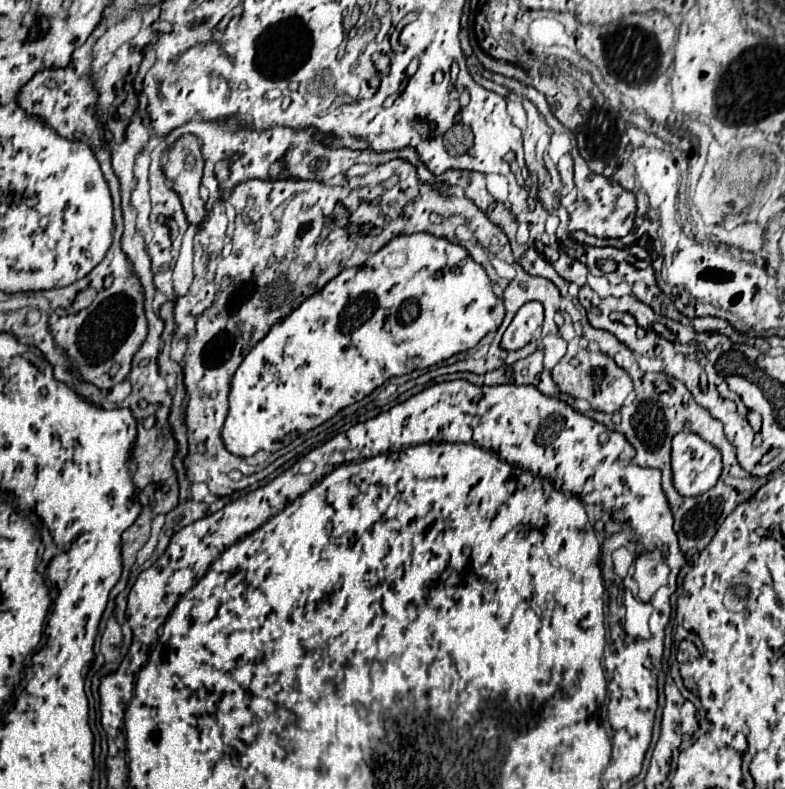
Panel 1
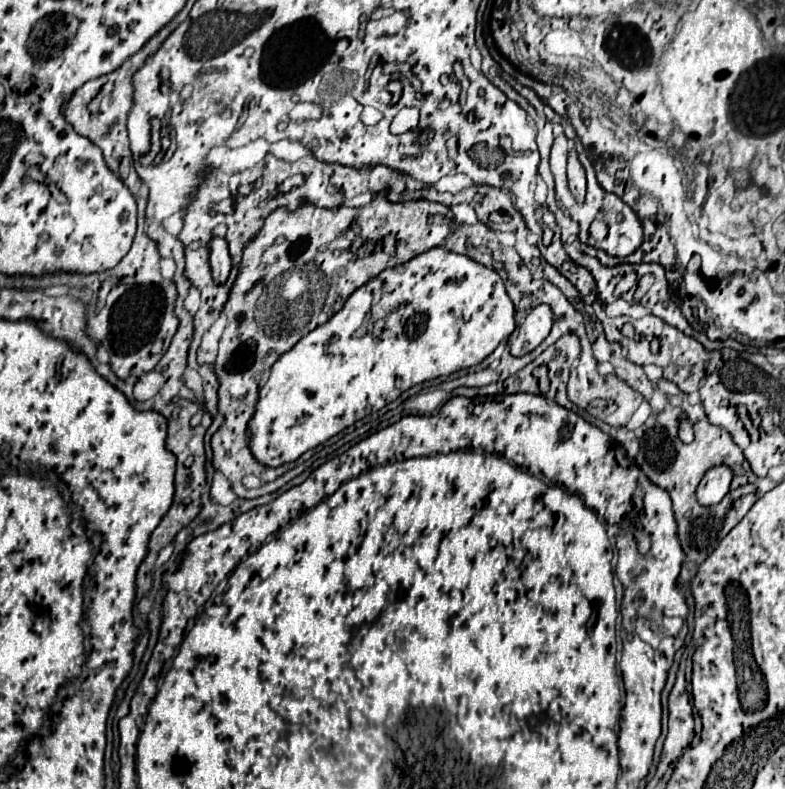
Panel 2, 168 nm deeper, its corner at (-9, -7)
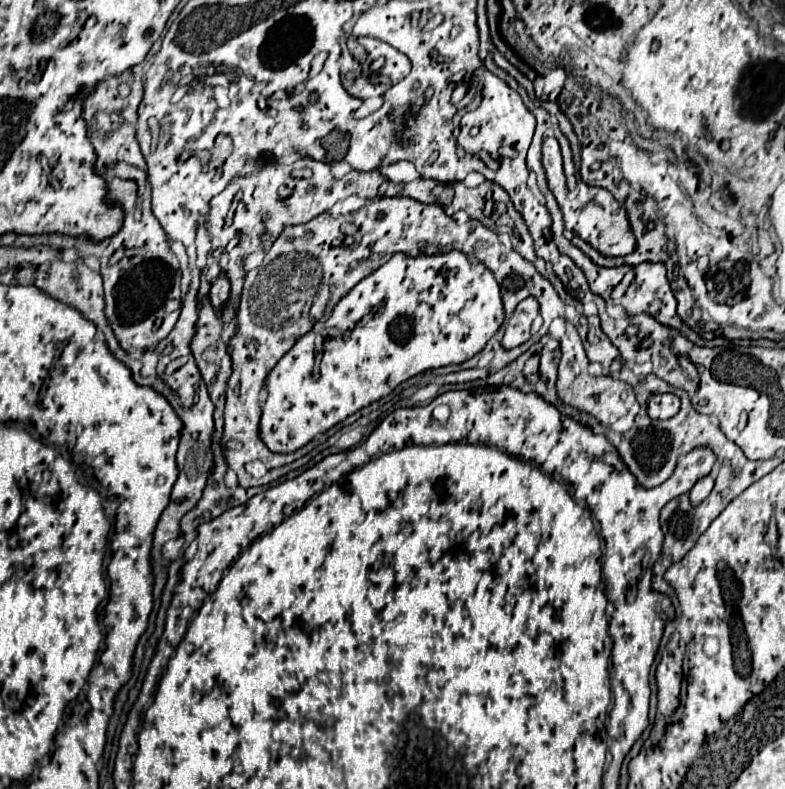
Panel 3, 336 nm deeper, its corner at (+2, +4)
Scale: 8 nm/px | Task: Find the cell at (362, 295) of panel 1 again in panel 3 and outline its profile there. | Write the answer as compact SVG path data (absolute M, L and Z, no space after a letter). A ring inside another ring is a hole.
M451 251L451 253L445 253L445 255L419 255L419 257L407 257L407 255L393 255L383 267L379 267L375 273L371 273L369 277L365 277L361 283L357 283L357 287L353 287L339 303L337 307L333 309L333 315L325 321L325 323L317 323L313 327L313 331L309 331L307 335L303 335L295 347L277 363L277 367L269 373L267 377L267 391L269 391L269 397L265 401L265 409L263 409L263 415L261 415L261 439L263 443L269 447L269 451L273 453L293 453L301 447L305 447L313 437L329 431L333 425L341 423L343 419L347 419L349 415L353 415L355 411L371 405L373 401L379 401L381 397L389 395L397 385L401 385L403 381L423 373L423 371L429 371L429 369L437 369L437 367L445 367L445 365L457 365L457 363L463 363L467 359L471 359L473 355L477 355L485 345L487 341L497 333L497 329L501 327L505 319L505 311L503 311L503 303L501 303L501 291L499 291L499 283L495 281L493 273L483 265L475 265L471 267L469 259L465 253L461 251ZM325 329L331 329L335 331L335 335L327 335L325 341L323 341L323 347L321 347L321 355L317 357L317 347L315 347L315 339L317 335L321 335Z

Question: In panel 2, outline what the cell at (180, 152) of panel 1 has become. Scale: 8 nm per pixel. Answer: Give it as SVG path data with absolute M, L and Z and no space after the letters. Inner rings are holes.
M212 238L212 242L208 242L208 250L210 250L210 266L212 266L214 282L218 282L218 284L226 282L230 268L232 268L228 244L224 242L224 238Z

